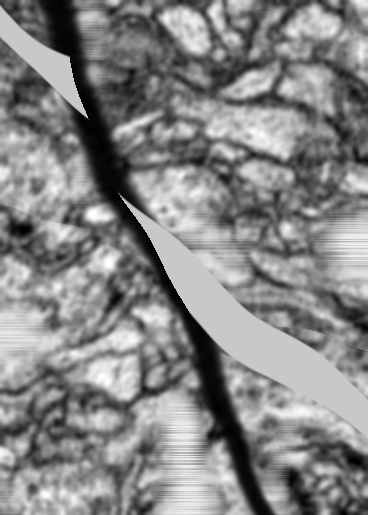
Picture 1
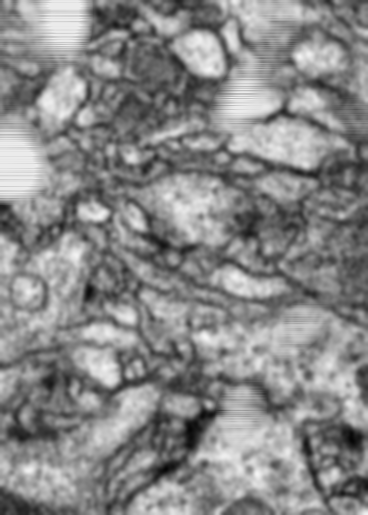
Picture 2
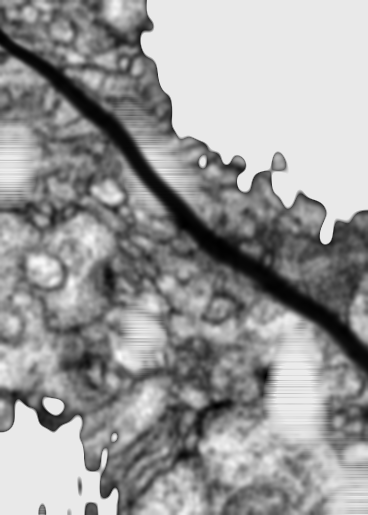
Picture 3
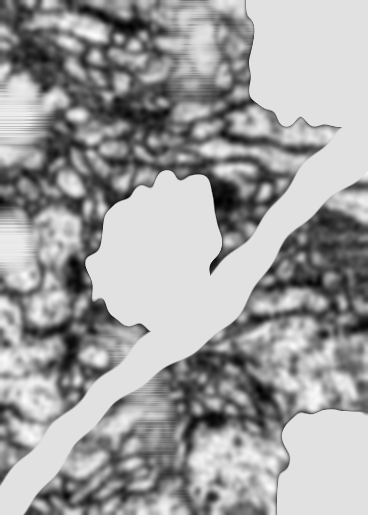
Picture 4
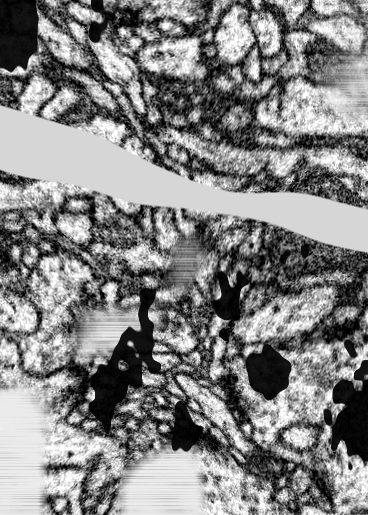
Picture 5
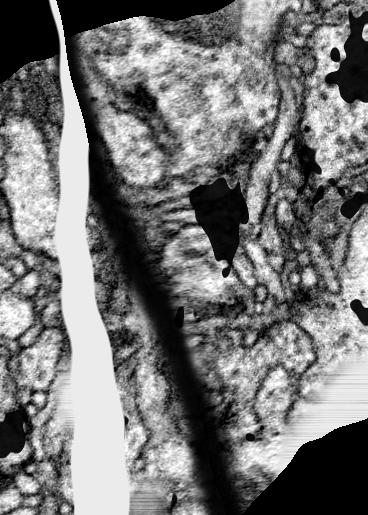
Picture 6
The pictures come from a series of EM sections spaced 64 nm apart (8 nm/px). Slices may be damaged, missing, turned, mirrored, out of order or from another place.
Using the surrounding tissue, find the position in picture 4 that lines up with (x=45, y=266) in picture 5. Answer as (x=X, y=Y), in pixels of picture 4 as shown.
(x=44, y=218)

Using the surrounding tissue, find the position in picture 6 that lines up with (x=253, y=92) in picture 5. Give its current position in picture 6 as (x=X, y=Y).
(x=46, y=271)

